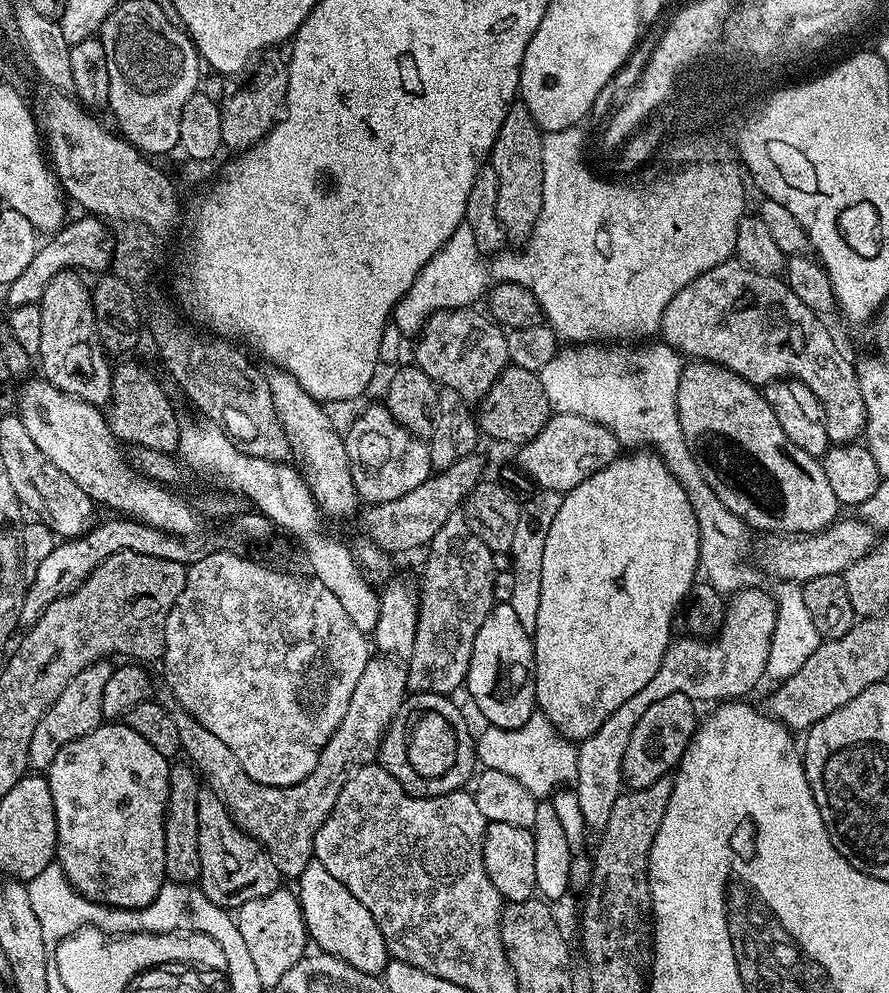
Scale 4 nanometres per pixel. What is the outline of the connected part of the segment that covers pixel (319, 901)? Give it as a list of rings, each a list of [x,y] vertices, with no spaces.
[[[315,859],[302,870],[298,884],[300,909],[311,943],[317,944],[315,947],[321,952],[342,958],[342,962],[350,962],[350,966],[362,970],[362,974],[380,976],[390,957],[382,930],[378,930],[370,910],[366,910],[366,906],[362,906],[362,902],[358,902],[358,898],[354,898],[354,894],[350,894],[350,890],[346,890],[346,886],[342,886],[342,882]]]

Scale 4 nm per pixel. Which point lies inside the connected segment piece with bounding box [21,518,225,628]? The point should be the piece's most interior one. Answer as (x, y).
(71, 561)

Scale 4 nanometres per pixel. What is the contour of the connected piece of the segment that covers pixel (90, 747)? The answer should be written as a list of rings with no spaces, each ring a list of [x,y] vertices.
[[[127,722],[101,723],[100,727],[90,734],[70,742],[66,746],[62,746],[62,750],[58,750],[54,762],[50,762],[50,766],[46,769],[50,795],[54,798],[54,818],[58,826],[55,863],[62,866],[66,878],[72,883],[76,892],[80,892],[96,904],[107,904],[111,908],[121,908],[123,910],[144,908],[150,902],[154,902],[158,890],[166,882],[163,866],[165,861],[163,820],[167,806],[169,767],[169,757],[163,756],[158,750],[154,750],[154,746],[150,746],[150,742],[146,742],[146,738],[142,738],[142,734],[136,734],[134,730],[130,730]]]

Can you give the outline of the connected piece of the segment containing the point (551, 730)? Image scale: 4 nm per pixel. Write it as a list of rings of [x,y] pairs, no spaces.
[[[533,712],[522,727],[487,725],[485,729],[476,740],[477,761],[484,768],[500,770],[517,778],[537,798],[549,797],[562,782],[575,783],[578,770],[577,747],[554,728],[543,712]]]

